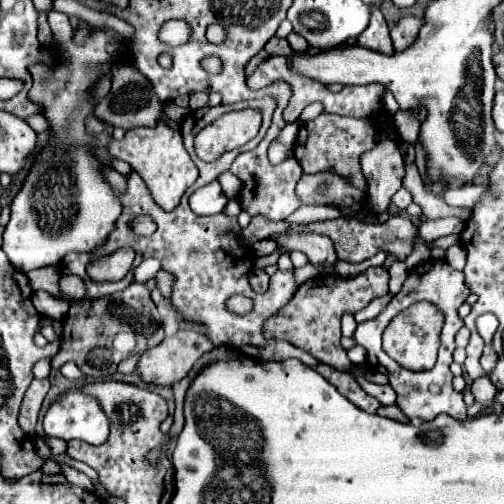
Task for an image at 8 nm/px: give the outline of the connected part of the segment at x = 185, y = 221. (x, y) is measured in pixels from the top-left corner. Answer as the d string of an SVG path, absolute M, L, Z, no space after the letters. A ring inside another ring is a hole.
M266 96L266 98L260 98L260 100L248 100L248 102L238 102L238 104L230 104L230 106L214 106L214 108L200 108L196 112L188 112L188 116L184 118L182 126L180 126L180 132L182 132L182 138L184 138L184 146L190 154L190 158L194 160L194 164L198 166L200 170L200 176L198 180L188 188L188 192L182 196L182 202L176 210L172 212L164 212L150 196L146 184L142 182L142 178L132 170L128 176L126 176L126 192L120 194L120 202L122 202L122 216L118 218L114 230L110 232L110 238L102 244L102 246L130 246L134 248L136 252L136 258L134 262L142 262L144 258L158 258L162 262L162 270L174 274L174 284L172 284L172 294L170 294L170 304L176 308L176 312L186 320L186 322L192 322L196 326L202 326L208 334L208 338L214 342L214 346L232 346L236 350L240 350L244 356L252 358L252 360L286 360L286 358L298 358L300 362L304 362L306 366L314 368L318 374L322 374L330 384L334 384L338 388L338 392L342 396L346 396L352 404L356 404L358 408L374 414L378 408L380 408L380 402L366 394L360 384L354 380L354 376L350 372L340 372L340 370L334 370L330 368L328 364L322 364L318 362L314 356L310 356L308 352L292 346L292 344L286 344L286 342L276 342L276 340L266 340L262 334L260 334L260 328L262 328L262 322L268 320L274 312L278 312L282 306L286 306L290 302L290 298L294 296L296 292L296 284L294 284L294 276L292 272L276 272L272 278L270 278L270 288L268 292L264 294L256 294L252 288L250 288L250 282L248 282L248 276L250 276L250 270L252 270L252 248L244 242L242 238L242 228L238 224L238 218L232 218L232 216L226 216L226 214L216 214L216 216L198 216L190 210L190 204L188 204L188 198L190 194L216 180L222 172L228 172L230 170L230 164L234 162L234 158L240 154L240 152L246 152L250 148L254 148L266 134L270 122L272 122L272 114L276 110L276 100ZM240 108L260 108L262 114L264 114L264 120L262 120L262 128L258 132L256 138L252 138L250 142L246 142L244 146L240 148L234 148L226 154L220 156L220 160L216 162L202 162L196 154L194 154L194 136L204 128L208 126L210 122L214 122L216 118L220 118L222 114L226 112L232 112L232 110L240 110ZM138 214L148 214L156 224L158 224L158 230L150 236L150 238L142 238L142 236L136 236L132 230L130 230L130 222L132 218L136 218ZM232 294L244 294L248 298L254 300L254 310L246 316L236 316L232 312L226 310L224 302L232 296Z

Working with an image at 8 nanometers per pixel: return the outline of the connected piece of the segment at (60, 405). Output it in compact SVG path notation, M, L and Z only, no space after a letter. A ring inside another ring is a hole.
M70 388L70 390L62 392L60 396L56 396L52 400L52 404L48 406L46 416L44 416L44 432L48 436L56 436L56 438L62 438L66 442L72 438L78 438L78 440L84 440L88 444L104 444L108 440L110 422L102 410L100 402L94 396L84 394L76 388Z

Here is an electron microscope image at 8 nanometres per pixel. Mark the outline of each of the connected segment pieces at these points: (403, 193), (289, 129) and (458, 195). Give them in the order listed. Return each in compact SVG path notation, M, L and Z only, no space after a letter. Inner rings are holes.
M400 188L394 196L392 196L392 204L400 210L406 210L406 206L412 202L412 194L406 188Z
M286 124L284 128L282 128L282 132L278 134L278 138L276 138L276 142L280 142L280 144L286 144L286 146L292 146L294 144L294 140L296 140L296 136L298 136L298 128L300 128L300 124Z
M470 184L466 188L450 188L450 192L444 194L444 200L450 206L468 206L472 208L476 204L476 200L480 200L486 194L488 186L486 184Z

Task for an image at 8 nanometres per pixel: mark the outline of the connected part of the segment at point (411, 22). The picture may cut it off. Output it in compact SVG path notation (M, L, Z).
M414 16L400 18L400 20L396 22L396 26L390 28L390 38L392 38L394 50L408 48L410 42L414 42L414 36L418 36L420 26L422 26L422 20L420 20L420 18L414 18Z

